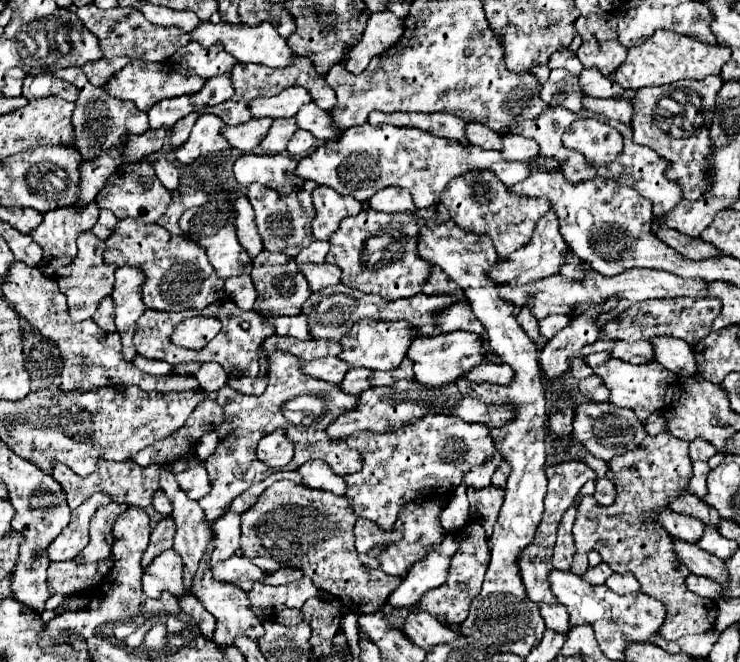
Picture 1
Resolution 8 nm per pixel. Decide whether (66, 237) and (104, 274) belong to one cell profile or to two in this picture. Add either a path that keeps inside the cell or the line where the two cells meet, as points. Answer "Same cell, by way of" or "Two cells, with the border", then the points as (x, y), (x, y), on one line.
Two cells, with the border (55, 278), (57, 272), (62, 267), (70, 265), (76, 258), (78, 237), (86, 231), (91, 231)

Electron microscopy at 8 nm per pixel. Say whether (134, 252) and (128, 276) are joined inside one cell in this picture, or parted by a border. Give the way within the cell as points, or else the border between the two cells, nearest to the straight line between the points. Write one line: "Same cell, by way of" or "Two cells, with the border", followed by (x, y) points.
Two cells, with the border (119, 268), (130, 266), (141, 269), (145, 273), (145, 283), (144, 285), (142, 285), (142, 299), (144, 300), (144, 303), (146, 304), (147, 308)

